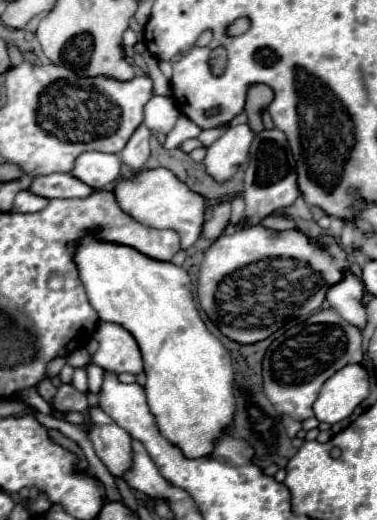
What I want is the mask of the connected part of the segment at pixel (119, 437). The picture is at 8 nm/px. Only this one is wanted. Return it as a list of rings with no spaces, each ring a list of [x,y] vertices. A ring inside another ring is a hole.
[[[100,408],[88,410],[90,422],[90,440],[98,458],[110,470],[114,478],[124,478],[124,470],[128,470],[128,462],[132,462],[132,438],[130,434],[116,426],[116,424],[102,424],[112,422]]]

